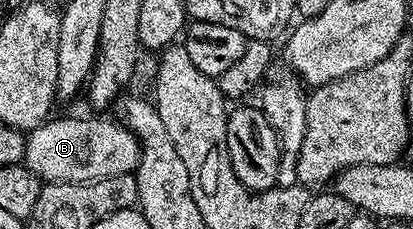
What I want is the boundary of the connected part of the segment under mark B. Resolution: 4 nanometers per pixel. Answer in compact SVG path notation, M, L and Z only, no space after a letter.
M55 119L41 123L25 137L24 164L45 183L93 183L97 179L131 175L137 170L142 154L141 145L134 132L109 119Z

